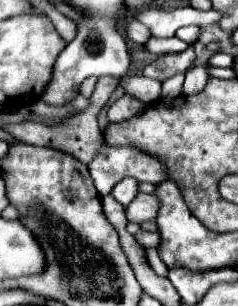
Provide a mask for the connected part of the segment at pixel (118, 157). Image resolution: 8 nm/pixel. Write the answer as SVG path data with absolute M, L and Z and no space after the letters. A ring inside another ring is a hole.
M103 142L87 166L101 196L111 194L115 184L127 176L151 184L169 180L165 164L135 146L111 146Z

